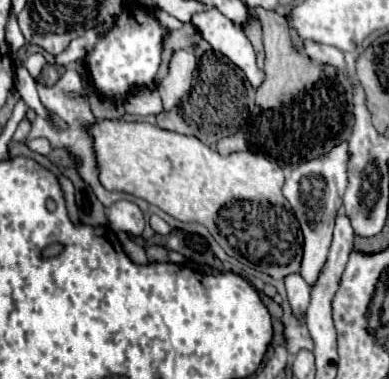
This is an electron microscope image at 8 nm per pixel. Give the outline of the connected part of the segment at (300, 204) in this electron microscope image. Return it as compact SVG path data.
M347 143L333 147L329 153L325 153L325 157L299 165L283 185L283 195L291 203L293 213L301 225L303 239L305 239L299 275L311 287L317 283L321 271L325 269L329 247L331 247L331 237L333 237L335 215L341 207L345 187L347 187Z

